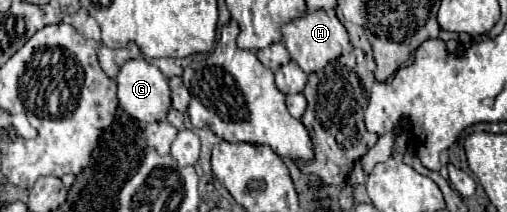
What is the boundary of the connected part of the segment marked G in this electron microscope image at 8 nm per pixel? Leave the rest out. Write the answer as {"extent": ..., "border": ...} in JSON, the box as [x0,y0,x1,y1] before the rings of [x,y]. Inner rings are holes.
{"extent":[117,58,171,122],"border":[[[137,58],[137,60],[127,60],[119,74],[117,74],[117,98],[119,98],[119,106],[129,112],[133,118],[141,120],[141,122],[157,122],[163,120],[171,108],[171,98],[169,98],[169,84],[167,78],[161,74],[161,70],[153,64],[149,64],[145,58]]]}

